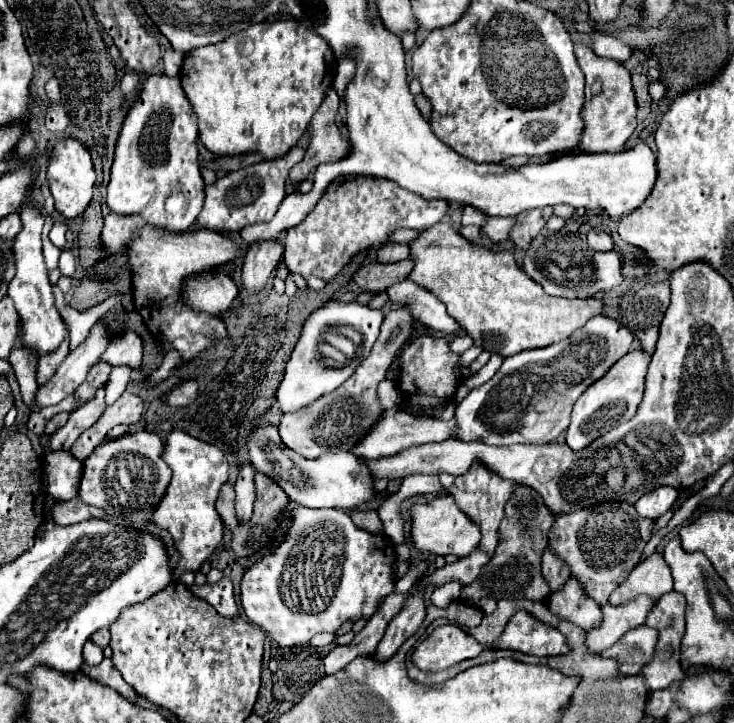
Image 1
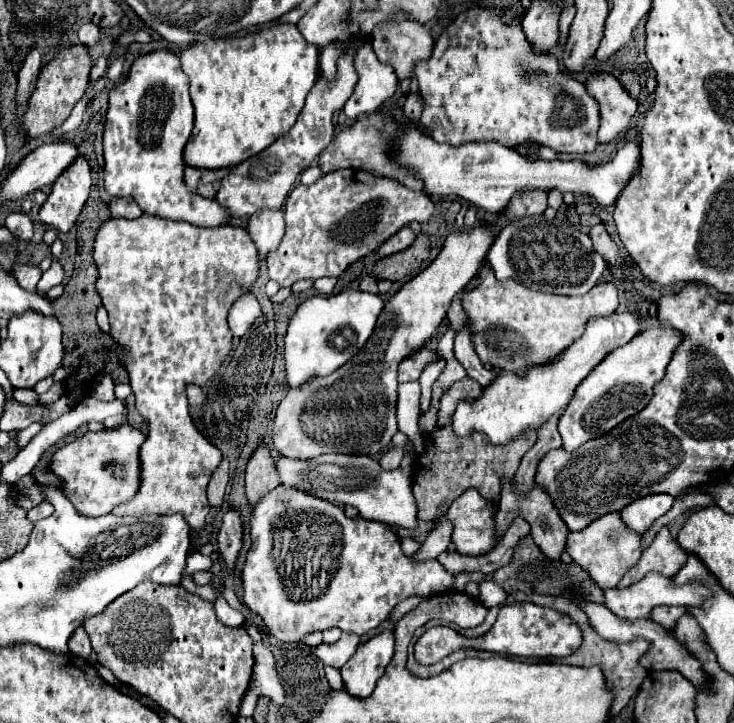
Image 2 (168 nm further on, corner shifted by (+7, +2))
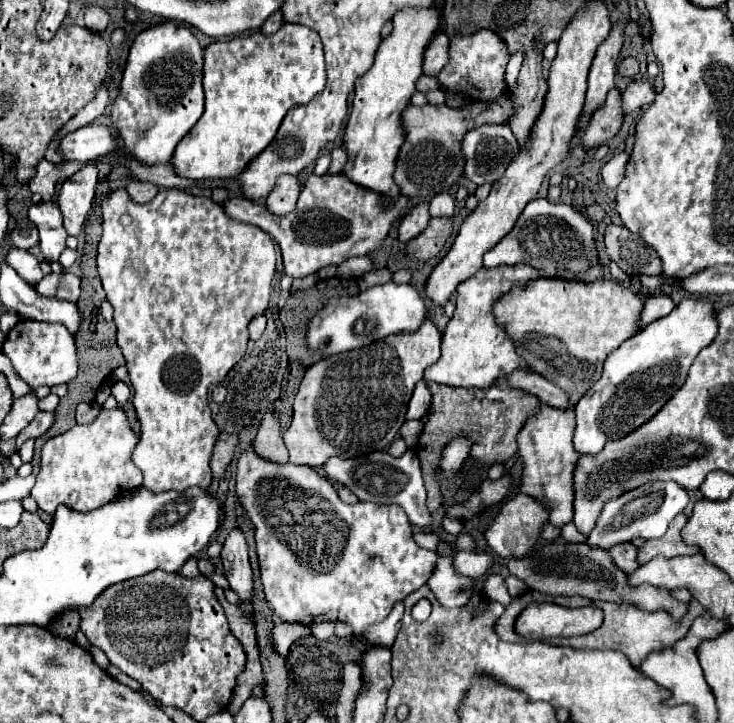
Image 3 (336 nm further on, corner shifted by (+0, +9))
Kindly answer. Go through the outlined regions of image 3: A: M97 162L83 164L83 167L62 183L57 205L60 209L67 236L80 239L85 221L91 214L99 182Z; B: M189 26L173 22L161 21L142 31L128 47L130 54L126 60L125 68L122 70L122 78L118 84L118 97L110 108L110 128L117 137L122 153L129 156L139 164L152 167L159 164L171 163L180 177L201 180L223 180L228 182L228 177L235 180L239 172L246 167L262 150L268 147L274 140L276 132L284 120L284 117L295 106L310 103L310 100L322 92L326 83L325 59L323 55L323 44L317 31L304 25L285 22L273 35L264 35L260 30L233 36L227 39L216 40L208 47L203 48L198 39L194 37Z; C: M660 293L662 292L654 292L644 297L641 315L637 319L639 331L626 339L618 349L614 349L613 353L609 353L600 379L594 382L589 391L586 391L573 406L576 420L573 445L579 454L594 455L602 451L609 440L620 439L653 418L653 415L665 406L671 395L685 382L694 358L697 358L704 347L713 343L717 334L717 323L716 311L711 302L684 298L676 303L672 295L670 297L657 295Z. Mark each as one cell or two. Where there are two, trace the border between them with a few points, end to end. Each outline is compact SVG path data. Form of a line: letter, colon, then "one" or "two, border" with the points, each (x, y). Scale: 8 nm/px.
A: one
B: two, border (204, 48), (201, 70), (203, 113), (175, 146), (171, 162)
C: two, border (677, 303), (670, 312), (639, 329)

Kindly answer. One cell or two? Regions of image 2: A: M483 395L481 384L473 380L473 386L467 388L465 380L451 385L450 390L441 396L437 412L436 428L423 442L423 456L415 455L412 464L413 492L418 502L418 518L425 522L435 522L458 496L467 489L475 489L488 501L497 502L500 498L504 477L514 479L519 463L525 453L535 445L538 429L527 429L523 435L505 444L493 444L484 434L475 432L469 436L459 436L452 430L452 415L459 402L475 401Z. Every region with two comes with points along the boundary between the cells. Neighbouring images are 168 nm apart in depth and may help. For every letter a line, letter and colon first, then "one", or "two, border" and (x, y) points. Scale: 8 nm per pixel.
A: one

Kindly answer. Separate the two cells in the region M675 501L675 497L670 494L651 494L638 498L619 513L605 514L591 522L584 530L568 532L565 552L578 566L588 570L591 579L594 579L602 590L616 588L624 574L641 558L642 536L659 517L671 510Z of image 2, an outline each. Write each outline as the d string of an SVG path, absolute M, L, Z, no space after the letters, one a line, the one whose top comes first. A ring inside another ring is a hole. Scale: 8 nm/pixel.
M651 494L638 498L620 510L620 521L628 531L643 536L659 517L671 510L675 501L670 494Z
M615 512L597 518L584 530L568 532L565 552L570 555L572 561L577 562L578 566L587 569L591 579L605 591L618 587L624 574L639 561L643 553L641 539L642 535L628 531L620 521L619 513Z

